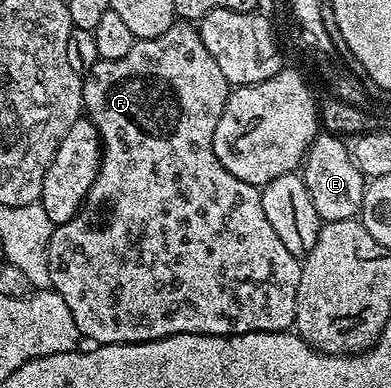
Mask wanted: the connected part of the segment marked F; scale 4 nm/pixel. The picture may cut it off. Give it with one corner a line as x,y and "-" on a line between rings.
185,20
174,21
167,32
163,32
154,38
143,38
134,41
131,52
127,56
119,56
119,60
107,60
102,58
87,71
83,78
83,100
85,101
84,109
87,116
97,125
97,132
101,136
102,152
101,167
97,173
97,179
91,184
89,195
81,203
75,217
66,222
54,225
53,235
47,248
47,268
49,269
49,286
56,290
59,296
63,296
67,308
71,308
71,316
75,316
75,324
79,332
86,339
90,338
93,344
128,344
131,342
155,342
158,338
170,338
176,334
212,334
214,338
223,338
231,334
279,334
288,331
295,323
295,304
297,303
297,293
299,292
299,276
301,275
301,262
291,252
287,252
287,247
283,245
283,240
279,240
275,228
271,228
270,222
267,221
267,212
263,212
263,200
261,199
261,190
256,186
247,184
239,180
239,176
231,176
223,164
219,164
219,156
215,156
213,141
215,140
215,128
219,124
219,116
223,116
223,108
227,104
231,93
229,82
219,72
219,64
215,64
215,56
207,52
207,48
201,39
201,31
196,25
190,24

